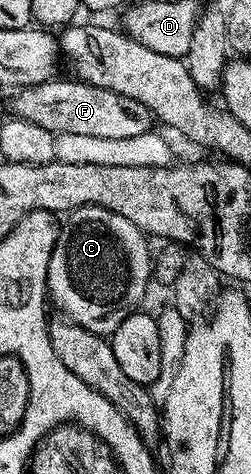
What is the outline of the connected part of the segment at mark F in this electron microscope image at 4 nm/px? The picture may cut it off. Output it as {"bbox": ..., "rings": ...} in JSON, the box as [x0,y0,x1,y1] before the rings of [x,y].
{"bbox":[16,79,155,141],"rings":[[[75,79],[50,81],[33,89],[22,90],[16,97],[16,116],[51,131],[56,137],[67,134],[119,141],[141,138],[155,127],[154,115],[143,103]]]}

